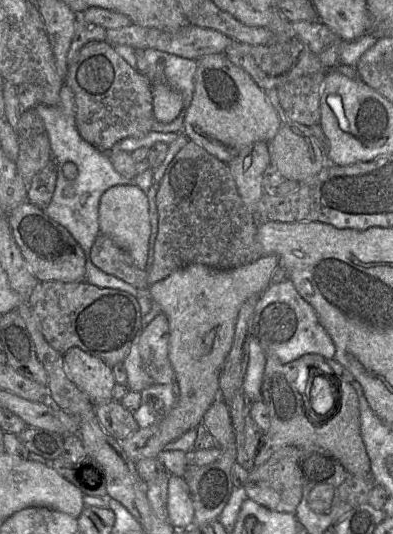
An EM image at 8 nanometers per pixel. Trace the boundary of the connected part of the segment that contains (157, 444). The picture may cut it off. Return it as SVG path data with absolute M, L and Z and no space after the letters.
M266 254L251 264L232 269L190 264L150 287L151 299L160 306L169 321L168 355L176 373L179 398L163 419L149 427L139 428L120 441L132 461L156 457L168 443L202 423L206 411L220 396L220 375L233 345L240 308L249 298L261 296L270 286L278 263L276 255Z

